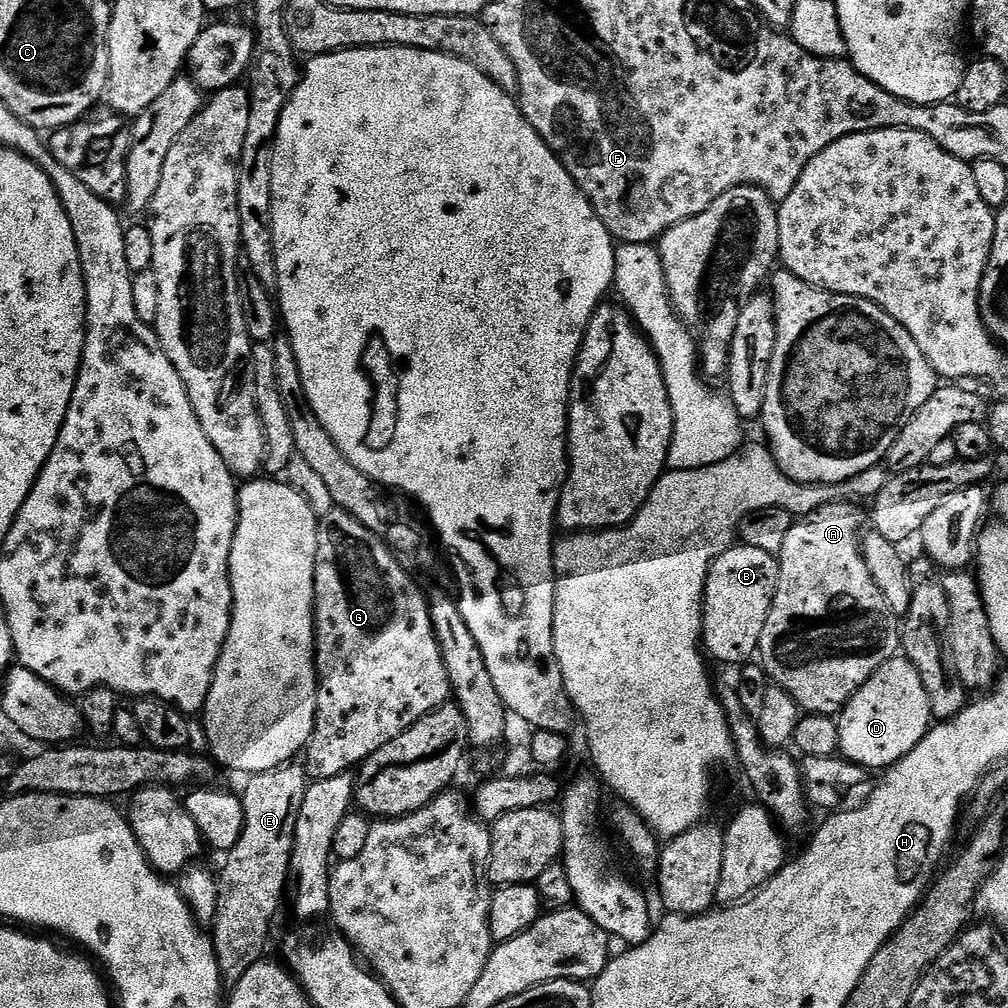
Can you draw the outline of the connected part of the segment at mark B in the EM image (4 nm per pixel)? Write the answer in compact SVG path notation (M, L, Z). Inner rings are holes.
M743 542L727 548L720 557L712 561L708 568L708 577L704 587L704 634L703 647L707 655L724 664L740 664L757 655L762 638L762 626L766 626L766 618L770 614L770 606L774 602L774 594L778 586L780 561L766 550L758 550Z

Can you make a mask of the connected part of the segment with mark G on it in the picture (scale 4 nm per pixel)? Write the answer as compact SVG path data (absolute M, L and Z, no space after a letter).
M333 507L331 512L319 517L316 526L316 565L314 566L314 615L316 617L316 721L306 745L306 771L309 781L322 778L334 778L343 772L352 772L357 766L370 759L386 742L398 738L414 722L418 722L426 714L430 714L449 699L448 671L442 662L440 647L432 629L430 618L430 600L424 597L424 592L415 584L413 577L405 572L404 567L392 555L392 549L383 544L377 536L362 522L358 522L350 513L341 508Z

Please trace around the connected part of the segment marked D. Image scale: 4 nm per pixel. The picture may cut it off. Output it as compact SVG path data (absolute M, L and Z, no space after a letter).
M903 658L888 660L876 673L852 695L844 711L839 713L838 723L840 727L839 755L852 766L861 764L864 768L880 768L887 770L897 764L922 738L929 728L933 727L932 711L930 702L926 698L926 686L922 686L922 678L918 678L918 670L910 661Z

